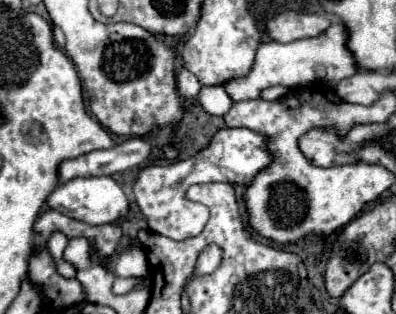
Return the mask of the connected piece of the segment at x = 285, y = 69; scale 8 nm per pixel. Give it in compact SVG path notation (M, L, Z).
M334 22L324 34L318 34L316 38L302 38L296 42L264 42L258 48L254 68L250 70L248 76L234 78L224 84L226 92L232 96L234 102L240 100L250 100L258 98L260 90L282 84L288 88L298 88L298 86L310 86L312 82L320 80L330 88L336 88L336 84L352 74L360 72L360 66L354 58L354 54L348 50L348 30L342 22Z

